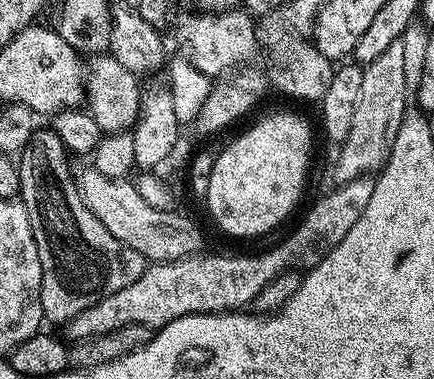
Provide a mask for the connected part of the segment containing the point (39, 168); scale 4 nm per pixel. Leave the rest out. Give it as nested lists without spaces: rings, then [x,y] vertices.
[[[35,130],[32,138],[20,153],[17,161],[20,178],[20,199],[28,210],[28,222],[32,222],[32,238],[36,238],[36,250],[40,254],[40,270],[42,285],[40,286],[40,306],[43,317],[58,326],[64,326],[80,310],[88,310],[88,306],[96,306],[108,294],[116,294],[116,290],[124,290],[124,286],[132,286],[140,274],[148,267],[146,257],[132,250],[132,246],[124,246],[92,210],[82,200],[78,192],[75,177],[70,176],[70,164],[66,161],[68,151],[53,130]]]

